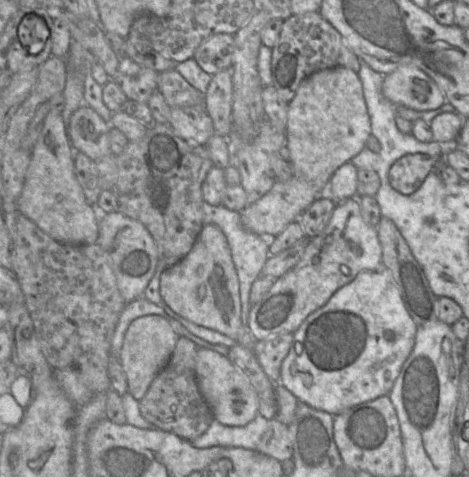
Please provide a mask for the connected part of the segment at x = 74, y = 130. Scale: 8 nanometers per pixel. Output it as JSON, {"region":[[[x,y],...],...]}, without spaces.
{"region":[[[87,105],[73,112],[67,133],[74,150],[86,154],[92,160],[101,159],[112,153],[109,132],[112,127]]]}

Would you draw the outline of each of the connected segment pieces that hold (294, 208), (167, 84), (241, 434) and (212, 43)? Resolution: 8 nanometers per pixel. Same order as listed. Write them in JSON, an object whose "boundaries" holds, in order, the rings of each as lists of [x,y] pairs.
{"boundaries":[[[[337,66],[333,68],[323,69],[316,71],[309,76],[307,76],[305,79],[303,79],[296,91],[296,94],[294,98],[288,103],[288,110],[287,110],[287,123],[286,123],[286,147],[289,150],[290,153],[290,163],[293,167],[293,175],[292,177],[285,181],[276,181],[273,185],[273,187],[258,201],[248,204],[248,206],[242,210],[240,213],[241,216],[241,223],[244,226],[244,228],[252,233],[255,233],[259,236],[265,237],[265,238],[273,238],[277,236],[280,232],[283,231],[283,229],[290,224],[293,221],[296,221],[300,214],[308,208],[320,195],[327,195],[327,187],[329,184],[329,180],[331,176],[334,174],[334,172],[343,164],[351,161],[353,157],[355,157],[357,154],[361,152],[361,150],[366,146],[367,140],[369,139],[371,134],[371,122],[370,117],[367,111],[367,106],[364,100],[363,96],[363,88],[362,83],[359,79],[359,76],[357,73],[355,73],[353,70]]],[[[175,69],[158,72],[157,90],[171,108],[204,105],[204,94],[192,87]]],[[[258,414],[244,426],[227,426],[213,420],[209,428],[191,444],[197,448],[240,447],[256,450],[269,426],[269,420]]],[[[218,33],[200,44],[193,58],[203,71],[213,76],[222,70],[231,69],[233,50],[233,35]]]]}

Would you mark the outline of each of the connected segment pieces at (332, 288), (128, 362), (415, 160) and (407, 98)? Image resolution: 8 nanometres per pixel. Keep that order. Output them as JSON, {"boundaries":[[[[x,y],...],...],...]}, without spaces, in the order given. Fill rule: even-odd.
{"boundaries":[[[[358,198],[337,203],[325,229],[309,239],[298,264],[276,278],[264,297],[251,306],[248,329],[253,339],[259,341],[294,333],[311,313],[324,306],[338,289],[353,281],[360,272],[381,267],[382,248],[377,229],[363,220]]],[[[157,314],[138,317],[129,324],[118,360],[127,377],[128,391],[137,401],[144,397],[155,376],[170,360],[178,337],[168,321]]],[[[422,153],[406,154],[397,159],[389,170],[391,186],[403,195],[411,195],[435,168],[437,158]]],[[[401,65],[385,75],[382,93],[394,105],[415,111],[435,110],[446,102],[437,84],[414,65]]]]}

